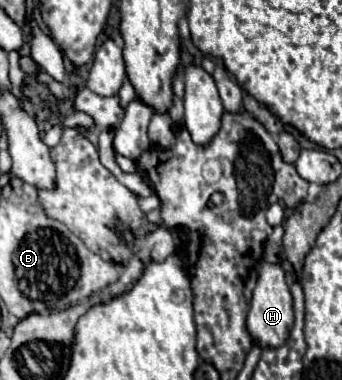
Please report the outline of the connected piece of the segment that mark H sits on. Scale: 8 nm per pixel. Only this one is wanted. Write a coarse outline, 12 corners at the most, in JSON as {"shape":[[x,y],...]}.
{"shape":[[259,262],[247,330],[279,348],[295,320],[279,264]]}

